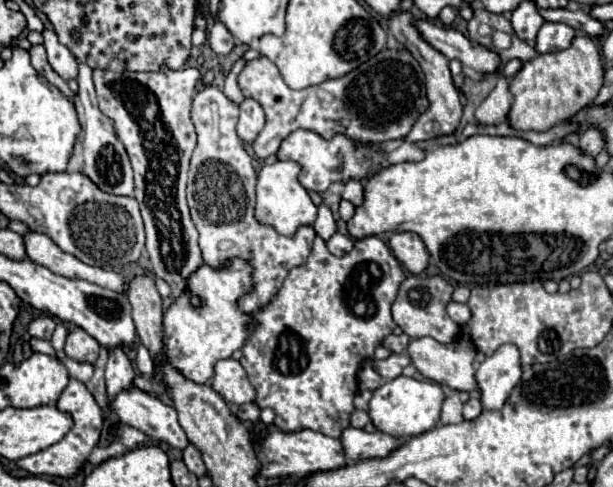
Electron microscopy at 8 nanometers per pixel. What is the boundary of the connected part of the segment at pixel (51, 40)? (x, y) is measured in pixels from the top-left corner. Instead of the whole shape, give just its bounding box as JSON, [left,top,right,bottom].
[43,29,79,81]

